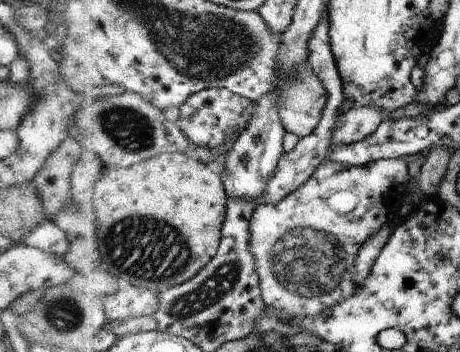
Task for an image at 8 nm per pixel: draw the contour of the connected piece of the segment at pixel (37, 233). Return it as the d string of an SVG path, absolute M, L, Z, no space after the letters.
M42 221L23 238L22 242L58 256L64 256L70 250L66 233L53 222Z

